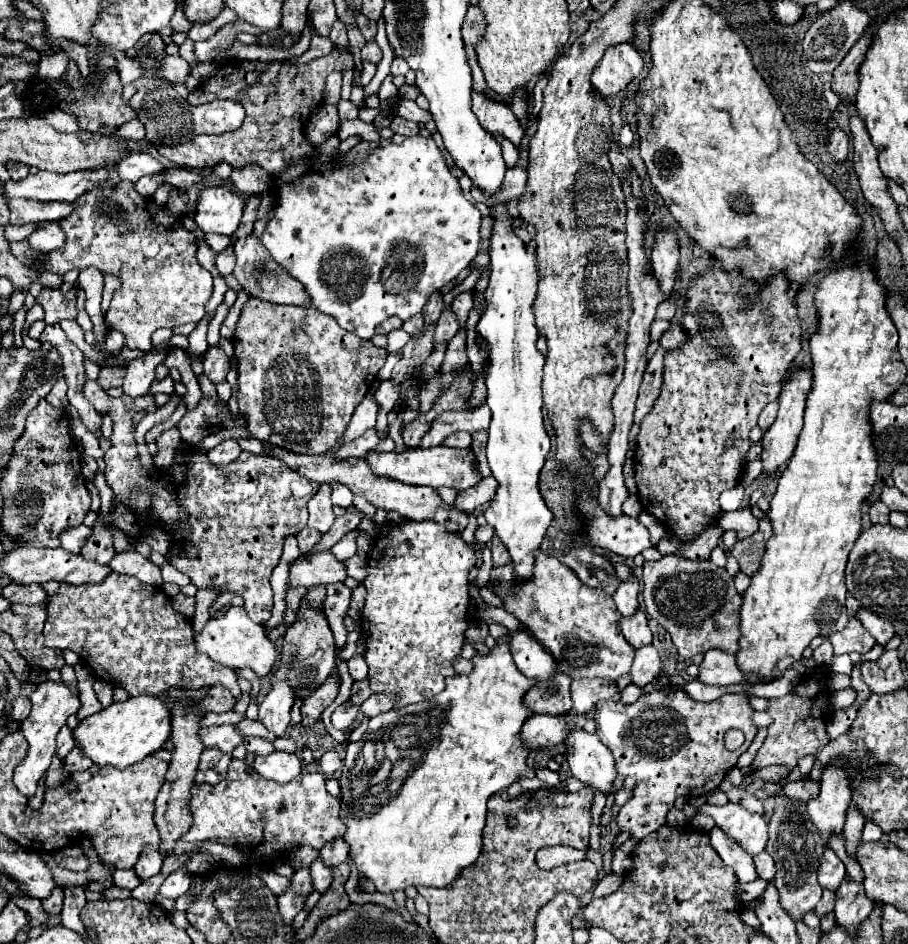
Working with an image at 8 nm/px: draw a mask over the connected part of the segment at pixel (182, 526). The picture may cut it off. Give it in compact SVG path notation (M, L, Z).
M87 380L83 392L85 392L87 400L97 408L97 412L101 412L101 416L111 414L111 418L113 418L111 448L109 448L109 452L105 452L105 464L107 464L105 478L113 490L113 504L111 504L109 520L103 522L99 518L93 524L93 534L87 540L87 544L83 546L81 554L85 554L85 558L107 564L115 556L113 534L109 530L111 526L121 530L127 538L135 538L135 532L125 530L129 528L132 530L132 524L137 523L143 528L147 528L147 526L161 528L173 540L173 544L169 546L169 552L165 554L165 558L171 566L175 566L179 572L187 574L197 588L219 588L223 592L235 592L237 596L243 598L243 606L245 606L245 612L249 614L249 618L257 624L265 624L271 618L271 610L273 610L273 590L269 584L271 572L281 560L285 538L289 534L299 534L307 526L307 502L315 496L315 492L319 490L319 484L305 480L303 476L293 472L287 464L281 464L281 460L277 460L277 458L253 456L251 452L245 452L245 450L233 464L229 464L225 468L213 468L213 464L209 464L209 460L205 460L205 458L191 460L193 456L207 454L207 448L203 448L203 446L189 448L189 444L185 444L185 442L175 448L175 462L171 464L171 468L165 470L165 468L157 468L153 464L147 470L139 462L133 416L137 412L145 412L145 414L155 412L159 406L155 404L153 396L151 394L139 396L137 400L129 400L127 396L111 398L95 380Z

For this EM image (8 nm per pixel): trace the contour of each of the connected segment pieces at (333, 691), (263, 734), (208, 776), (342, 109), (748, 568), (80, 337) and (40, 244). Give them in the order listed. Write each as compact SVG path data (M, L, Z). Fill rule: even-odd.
M329 676L325 680L325 684L321 684L309 698L303 700L303 706L301 706L301 726L313 726L315 722L321 720L321 714L323 710L335 700L339 692L339 682Z
M245 718L245 720L241 720L239 724L237 724L237 728L241 728L239 732L243 734L243 736L259 736L259 738L265 738L265 740L269 740L269 742L273 742L277 736L273 736L273 732L269 732L261 722L253 722L253 720L249 720L249 718Z
M209 748L201 754L199 770L197 770L197 782L199 784L219 784L227 776L227 766L231 762L231 754L217 752L215 748Z
M341 100L337 106L339 106L339 118L341 120L353 120L359 116L359 108L351 100Z
M763 518L759 520L759 530L747 540L739 540L731 550L731 554L737 558L741 566L741 572L747 574L749 578L761 566L761 556L765 554L765 544L769 538L771 538L771 524L769 518Z
M63 320L59 324L66 333L67 338L83 352L85 357L89 359L91 358L91 360L97 365L101 365L103 362L115 358L114 354L96 352L92 347L90 347L90 345L85 341L84 331L76 320Z
M41 222L27 240L35 250L51 252L53 248L61 248L61 244L65 244L65 232L61 232L57 222Z

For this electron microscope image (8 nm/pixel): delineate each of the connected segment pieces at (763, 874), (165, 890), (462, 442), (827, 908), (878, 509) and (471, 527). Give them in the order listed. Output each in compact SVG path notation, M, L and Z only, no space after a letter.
M761 852L761 854L757 854L753 860L755 860L755 868L757 868L755 872L757 872L757 876L763 878L763 880L767 880L767 882L771 882L773 876L775 876L773 858L771 858L767 852Z
M179 868L165 878L163 886L159 888L159 894L163 894L165 898L179 898L189 890L189 886L191 886L191 872Z
M457 432L445 438L445 446L451 448L471 448L471 434L469 432Z
M823 890L823 898L821 898L821 902L817 904L815 912L817 912L819 916L825 916L825 914L831 912L833 908L835 908L835 892L833 892L833 890Z
M881 500L875 502L875 504L871 504L869 518L871 518L873 524L887 524L889 522L889 510L887 510L887 506Z
M470 519L467 527L465 528L465 530L463 530L463 532L461 532L460 535L463 538L463 540L465 540L465 542L473 543L479 550L482 550L484 548L484 545L479 543L475 538L476 529L477 529L477 523L475 519Z

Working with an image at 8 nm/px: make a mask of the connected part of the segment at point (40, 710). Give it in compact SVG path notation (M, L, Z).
M43 680L37 684L35 692L29 696L33 702L31 714L21 722L21 732L25 734L27 742L29 742L29 754L27 758L17 766L15 770L15 786L19 788L21 794L33 796L35 790L39 788L39 778L47 772L51 758L55 754L57 748L57 734L59 730L65 726L67 718L71 714L77 714L81 708L81 700L79 700L79 692L73 692L65 682L53 682L53 680Z

